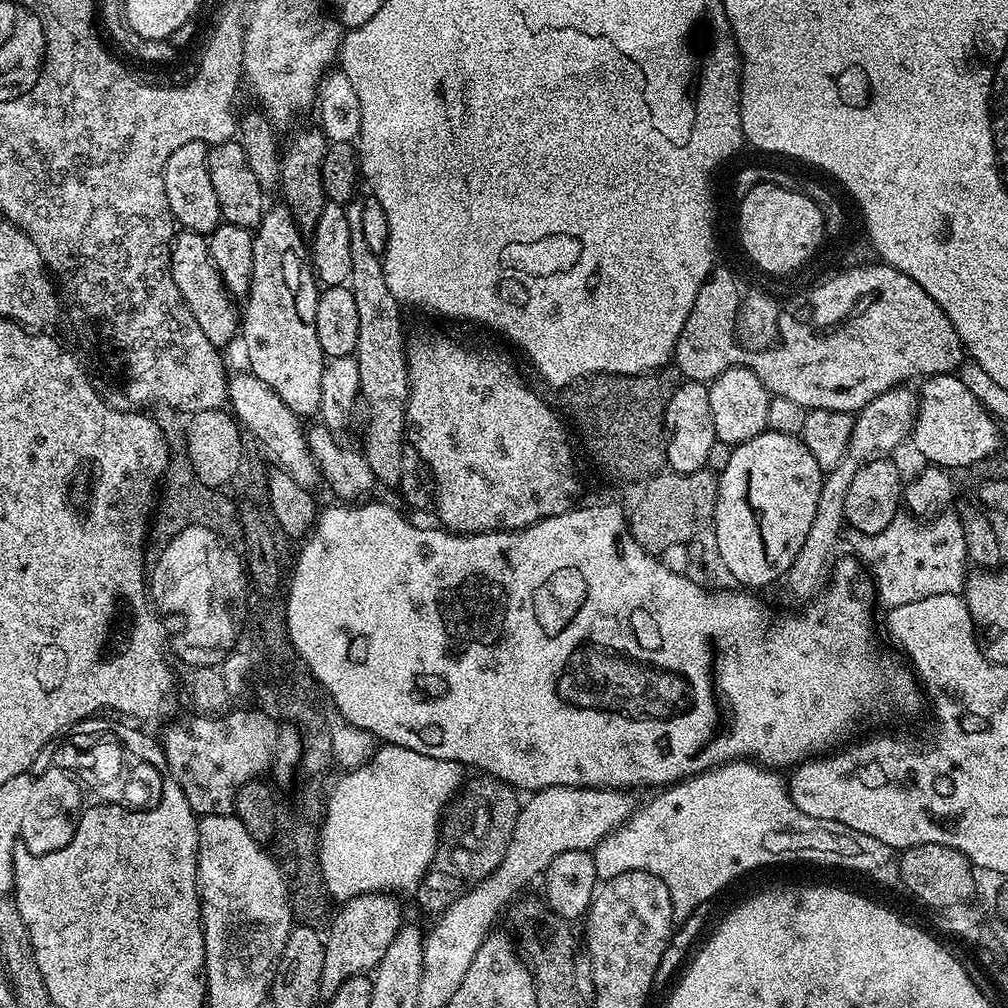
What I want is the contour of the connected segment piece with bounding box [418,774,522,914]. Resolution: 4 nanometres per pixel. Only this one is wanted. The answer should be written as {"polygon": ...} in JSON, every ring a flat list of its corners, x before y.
{"polygon":[[476,774,465,779,458,795,442,816,442,843,432,865,418,885,420,904,431,914,439,914,469,888,486,879,502,862,506,846,514,834,514,822,522,803,517,789,497,776]]}

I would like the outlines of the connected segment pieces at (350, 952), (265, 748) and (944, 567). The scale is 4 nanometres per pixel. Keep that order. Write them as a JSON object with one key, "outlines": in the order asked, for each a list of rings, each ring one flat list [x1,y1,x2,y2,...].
{"outlines":[[[367,892,356,896,352,900,345,901,339,905,340,913,332,920,328,928,328,936,323,937,324,957,322,958,322,982,320,983,320,994,325,1001,334,998,338,986,355,976,371,973,382,962,382,954,386,954,390,942,400,933,402,921,400,921,400,908,396,905,397,897,386,892]],[[228,710,232,712,228,712,225,716,196,716,193,720,184,720,181,724,176,724,177,722,172,722,167,725,168,728,164,732,164,740,162,739,162,747,164,750,164,757,166,758,166,762,168,763,168,769,172,771,172,775,176,777,177,782,182,786,182,794,186,794,186,802,190,802,190,806,194,811,198,814,228,814,233,811,234,805,236,803,236,795,238,794,238,790,244,784,249,784,251,780,255,780,257,778,267,777,267,772,273,776,271,779,273,781,276,780,288,780,297,775,298,769,301,767,302,761,302,742,300,746,300,740,302,741,301,733,296,733,294,729,295,727,288,726,290,728,286,729,284,732,284,728,279,724,278,721,275,720,272,716,267,716,264,712,236,712,240,710]],[[899,512,886,530,878,534,864,534,849,527,843,531,843,545,852,549,851,553,865,564,873,578,877,599,881,599,885,607,963,591,968,573,964,527,957,517,942,517,924,523,909,513]]]}

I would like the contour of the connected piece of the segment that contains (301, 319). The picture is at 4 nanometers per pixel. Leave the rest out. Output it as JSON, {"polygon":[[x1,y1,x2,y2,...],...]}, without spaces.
{"polygon":[[287,206,269,207,264,213,262,222,254,229,252,249,254,250,254,266,250,290,242,304,242,340,244,336,244,352,248,355,247,367,290,410,301,418,315,417,320,410,322,396,322,370,325,365,325,354,318,342,316,329,316,297,318,281,310,267,310,248,306,243,305,233,296,225,292,217,292,209]]}

